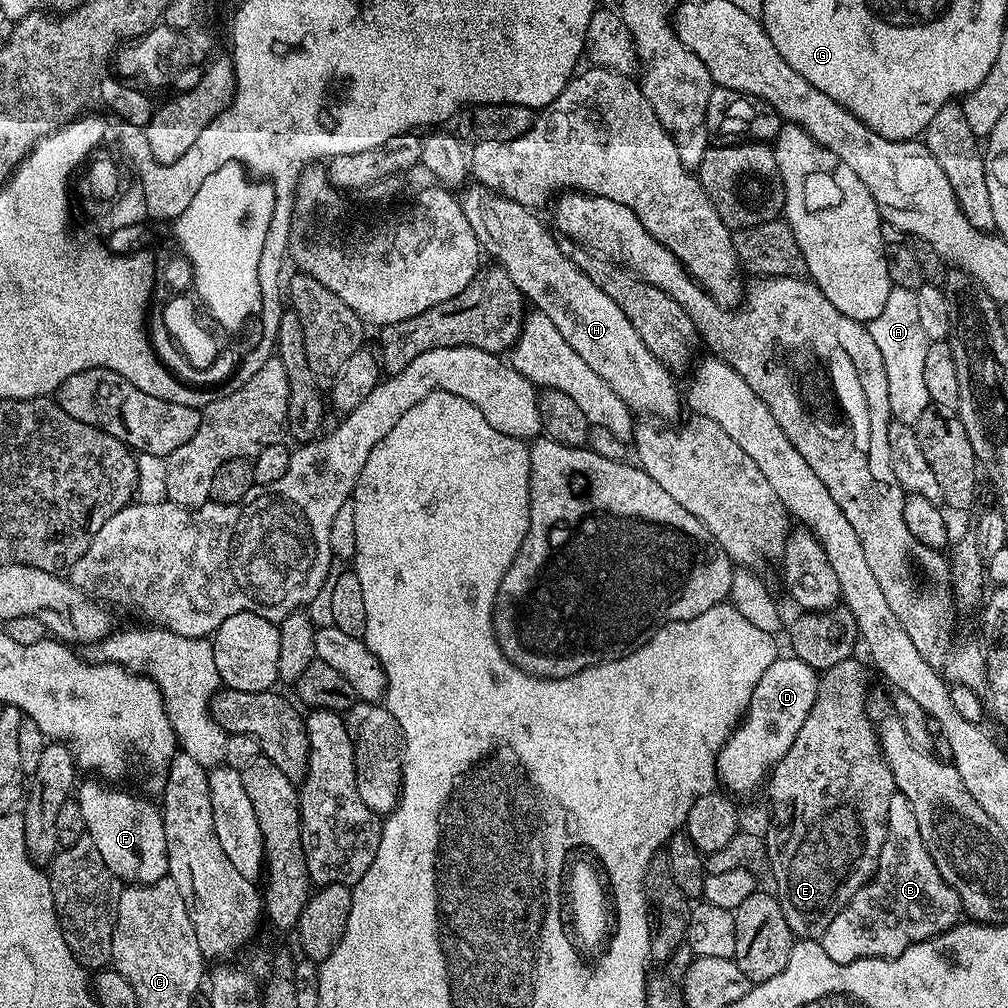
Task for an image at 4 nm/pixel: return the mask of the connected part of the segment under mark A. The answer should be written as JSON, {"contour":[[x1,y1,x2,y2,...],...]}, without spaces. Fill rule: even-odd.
{"contour":[[894,286,890,290,890,298,886,298,886,306,882,306,882,314,867,321,866,327,870,338,874,338,874,346,878,346,882,354,892,420,901,420,915,426,918,418,922,418,922,410,930,407,926,378,922,378,922,366,926,363,926,350,930,342,918,319,918,298,915,291]]}

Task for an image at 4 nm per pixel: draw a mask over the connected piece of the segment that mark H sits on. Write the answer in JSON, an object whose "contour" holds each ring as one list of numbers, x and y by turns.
{"contour":[[475,182,469,183,458,199,481,249,487,255,489,252,496,259,493,261,510,274,510,282,518,286,525,301,558,326,558,334,570,342,570,350,574,350,633,413,647,414,664,422,675,421,680,404,682,408,682,392,672,381,673,373,646,350,646,342,638,338,638,330,634,330,630,318,622,314,618,305,558,250,553,229,549,225,548,229,533,209]]}

